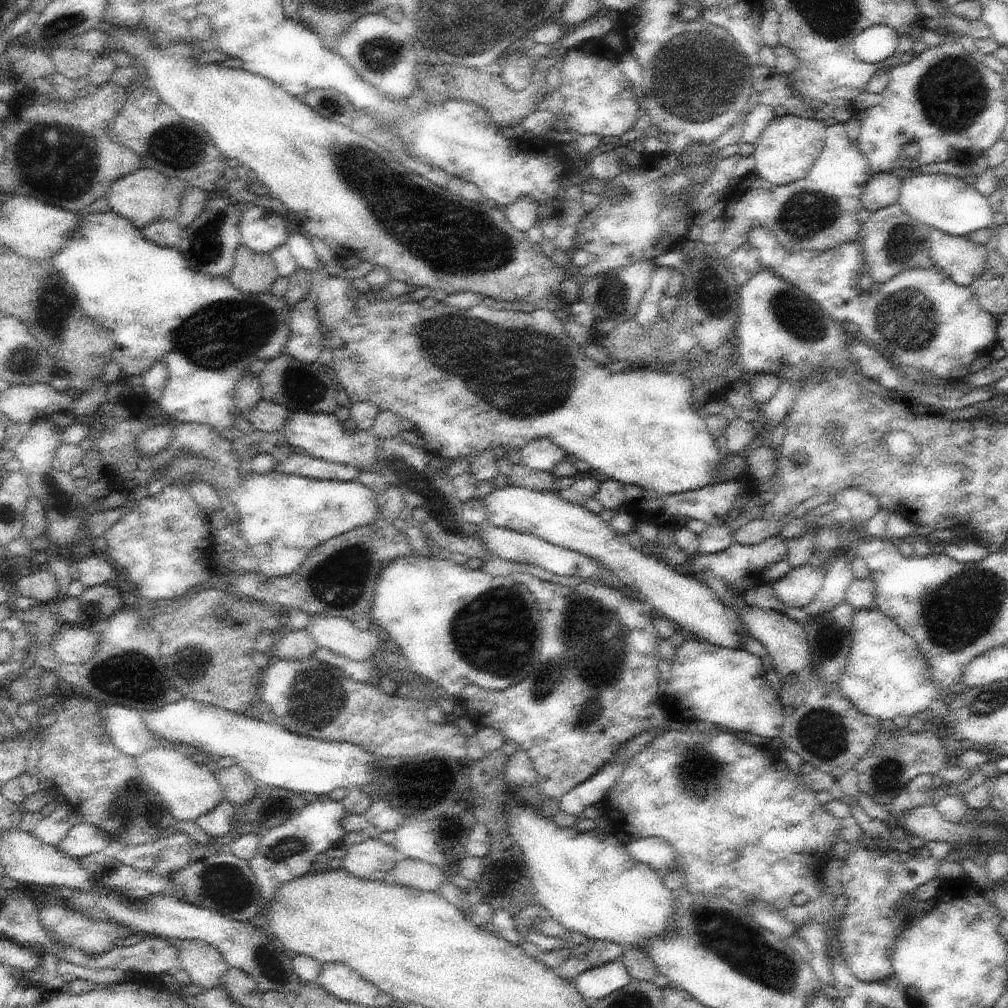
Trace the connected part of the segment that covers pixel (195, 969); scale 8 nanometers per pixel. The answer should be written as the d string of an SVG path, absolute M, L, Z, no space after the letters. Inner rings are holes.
M184 939L180 942L178 950L182 966L190 975L194 985L204 987L206 991L222 986L229 966L216 947L203 940Z

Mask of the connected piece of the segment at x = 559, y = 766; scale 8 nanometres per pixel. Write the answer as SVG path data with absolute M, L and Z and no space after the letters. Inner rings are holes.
M517 573L516 574L517 579L522 583L525 584L528 587L528 590L534 595L534 598L536 599L536 604L539 608L539 613L542 620L542 626L543 626L543 639L541 642L541 649L539 654L539 659L536 664L534 664L533 668L534 670L531 670L525 677L524 680L521 680L519 683L516 683L515 685L512 685L510 688L504 689L503 691L489 691L488 689L482 688L480 685L477 685L476 683L470 683L468 686L460 693L459 699L464 703L467 718L472 721L474 725L476 725L477 729L480 729L481 726L488 726L496 728L497 730L500 730L504 736L506 736L507 740L515 741L523 750L526 750L528 752L528 755L530 756L530 759L534 763L535 769L537 770L537 780L539 784L540 790L547 796L552 797L555 799L560 799L561 796L564 796L567 792L570 792L574 787L577 787L580 783L586 782L589 778L592 778L606 763L610 763L615 757L616 754L619 752L619 749L621 747L624 747L627 743L630 743L630 740L634 738L634 736L638 736L638 734L643 734L644 732L648 732L648 730L658 730L658 728L665 729L667 727L667 723L669 723L669 718L667 717L667 714L662 712L660 709L660 699L661 699L661 692L662 692L662 683L659 681L659 670L658 670L658 664L659 660L661 659L659 656L659 644L661 642L660 636L658 636L658 632L653 624L653 612L655 609L647 603L645 600L638 600L638 599L632 599L628 596L625 596L624 594L620 593L618 589L613 589L608 586L604 586L602 584L598 584L597 582L586 582L581 583L576 586L563 586L559 583L553 583L549 581L540 580L540 578L533 576L529 573Z

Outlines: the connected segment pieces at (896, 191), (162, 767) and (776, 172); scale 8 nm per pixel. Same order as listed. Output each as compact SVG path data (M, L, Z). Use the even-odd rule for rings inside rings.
M873 173L860 195L862 206L875 213L881 208L899 202L903 179L888 173Z
M162 743L132 758L145 782L165 800L176 822L178 820L195 822L203 814L216 808L224 799L224 793L216 773L210 772L212 768L196 763L188 756L180 754L173 745Z
M790 113L776 115L755 144L752 154L755 160L754 170L758 176L775 185L787 185L802 180L808 176L813 164L818 160L826 139L827 126L824 121Z

